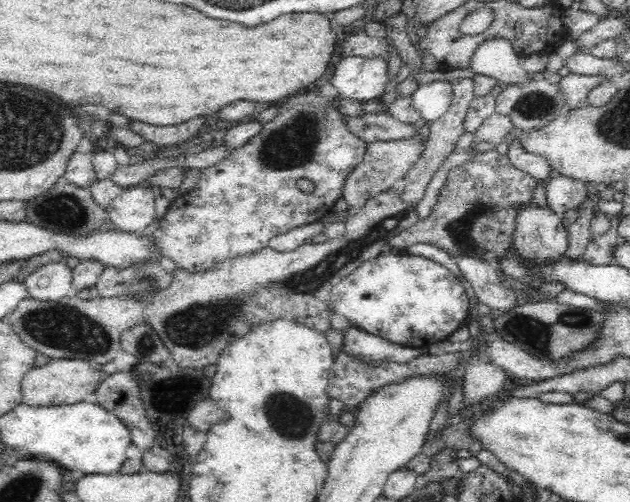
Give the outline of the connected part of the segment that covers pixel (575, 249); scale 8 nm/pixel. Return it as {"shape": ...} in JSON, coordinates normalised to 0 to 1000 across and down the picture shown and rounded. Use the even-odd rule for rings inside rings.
{"shape":[[[937,390],[927,398],[921,410],[917,440],[902,452],[902,498],[897,502],[897,522],[905,518],[925,518],[930,488],[941,462],[938,460],[938,442],[944,426],[941,418],[941,400]]]}

